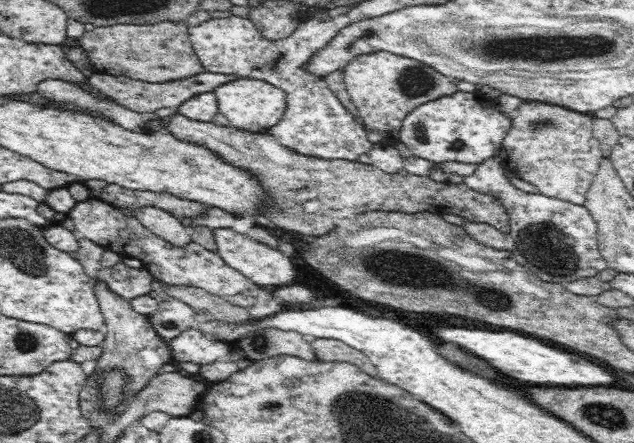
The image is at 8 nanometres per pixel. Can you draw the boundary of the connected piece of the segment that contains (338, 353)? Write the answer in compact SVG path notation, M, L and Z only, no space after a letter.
M331 338L309 339L318 360L328 362L347 362L358 366L362 372L378 378L378 369L371 364L371 360L354 347L346 346L344 342Z

